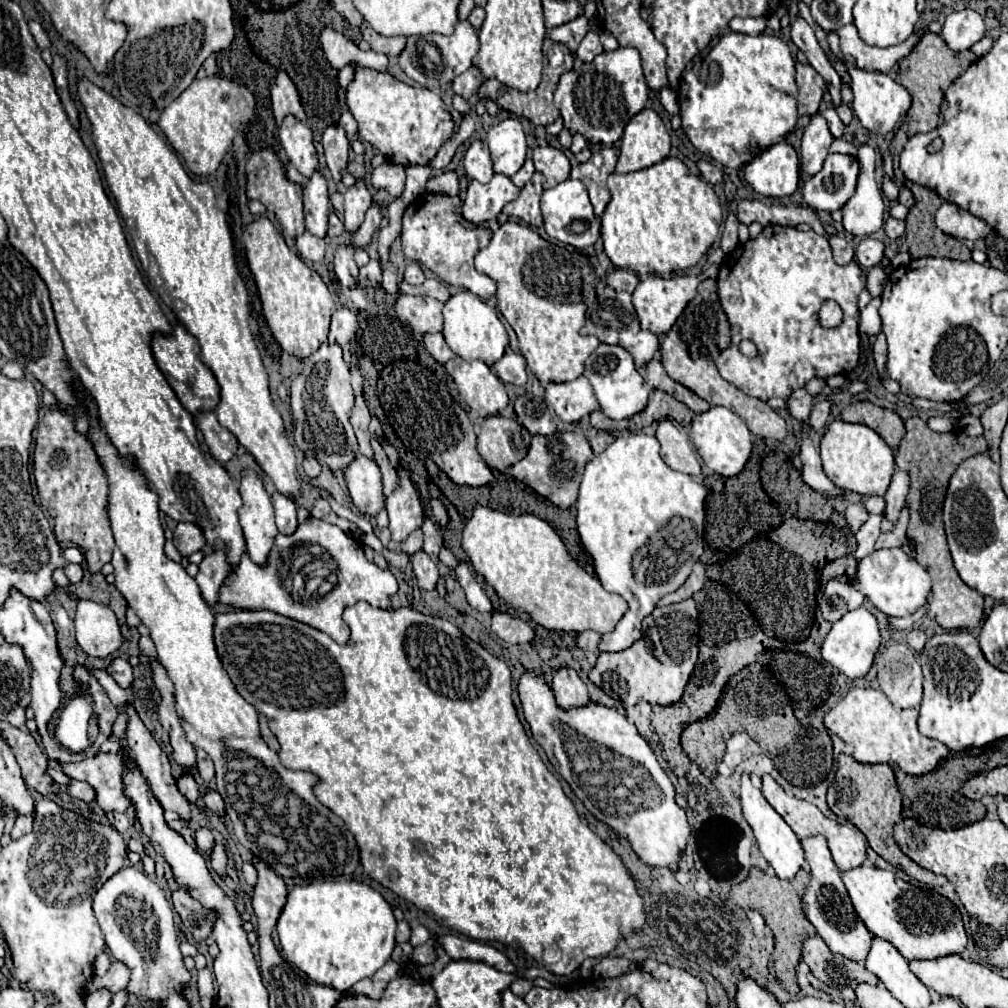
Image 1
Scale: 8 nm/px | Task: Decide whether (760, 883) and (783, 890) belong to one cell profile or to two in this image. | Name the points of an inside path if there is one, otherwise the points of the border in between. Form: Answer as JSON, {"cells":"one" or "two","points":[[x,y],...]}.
{"cells":"one","points":[[772,886]]}

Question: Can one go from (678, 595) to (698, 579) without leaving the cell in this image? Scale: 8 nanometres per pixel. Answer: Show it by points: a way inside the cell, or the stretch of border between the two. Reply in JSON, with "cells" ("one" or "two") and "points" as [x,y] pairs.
{"cells":"one","points":[[688,589]]}

